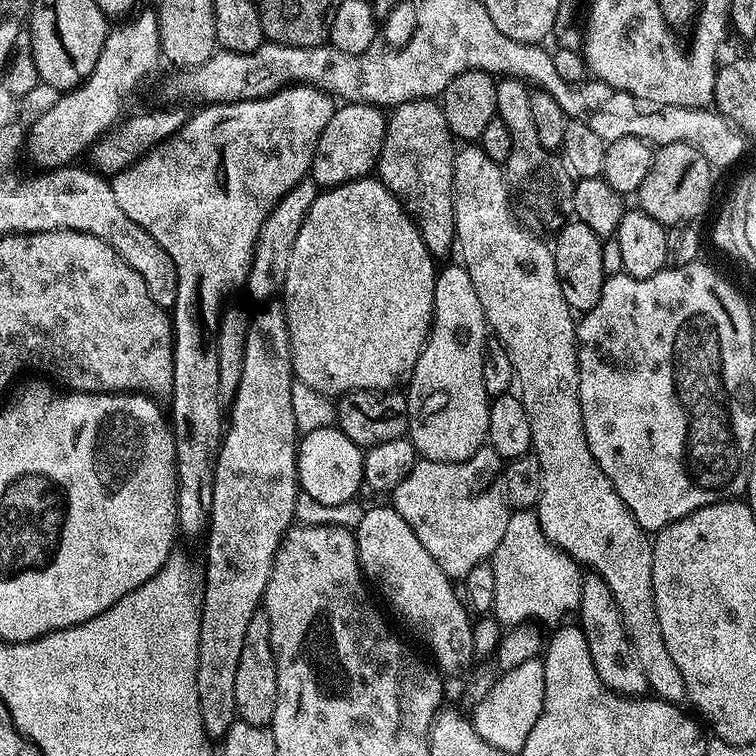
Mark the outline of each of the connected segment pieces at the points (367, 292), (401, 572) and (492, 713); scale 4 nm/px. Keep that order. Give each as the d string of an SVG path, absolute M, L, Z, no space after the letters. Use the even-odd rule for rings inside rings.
M379 178L351 180L345 184L339 184L336 188L323 189L317 195L314 206L310 206L302 222L302 230L298 230L298 238L294 238L294 250L290 250L290 266L286 266L286 278L282 289L282 303L290 336L293 377L299 383L310 386L310 390L322 392L329 398L339 397L345 392L358 388L364 388L368 392L383 392L403 385L411 377L424 344L428 340L428 332L432 328L437 271L437 261L428 251L426 242L422 242L422 234L416 229L412 217L404 209L399 198Z
M391 506L371 508L365 511L362 522L354 530L356 553L360 571L369 585L374 586L388 599L388 604L409 624L420 631L422 639L432 651L431 659L441 673L460 672L474 657L472 647L473 617L448 576L430 558L426 546L418 542L418 534L410 530L406 518Z
M539 659L526 661L516 669L503 673L493 684L479 704L471 709L470 719L474 730L505 754L518 754L522 746L526 746L526 737L534 730L534 722L538 722L538 714L542 714L542 702L546 690L544 666Z

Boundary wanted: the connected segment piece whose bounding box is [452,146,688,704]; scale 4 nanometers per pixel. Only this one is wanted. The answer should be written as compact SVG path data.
M464 146L457 151L452 179L455 247L458 252L460 248L459 259L470 274L470 282L474 282L474 290L478 290L478 302L482 302L484 319L491 335L493 332L496 335L493 337L508 351L516 371L514 380L518 388L520 384L518 395L530 418L531 451L538 458L542 470L542 490L534 509L542 534L546 534L554 546L565 549L573 560L584 566L589 564L592 567L589 569L603 578L606 586L610 586L610 594L614 594L614 602L618 602L628 636L642 662L642 670L646 670L649 689L669 704L687 701L686 681L682 679L674 658L670 658L670 650L666 650L666 642L662 642L662 630L658 626L652 585L652 540L649 533L638 526L634 514L630 514L622 498L618 498L610 478L602 474L602 466L594 462L594 454L590 454L590 446L586 442L580 405L580 371L576 361L577 321L566 298L562 298L562 286L558 282L551 247L547 243L544 245L540 241L543 239L534 234L531 228L525 228L518 219L505 169L480 146Z

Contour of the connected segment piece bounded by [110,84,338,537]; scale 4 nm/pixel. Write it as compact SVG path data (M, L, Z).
M294 84L280 89L273 96L263 96L257 100L235 100L229 104L209 104L201 107L201 112L192 112L188 121L183 124L169 140L164 140L157 148L152 148L138 162L134 162L126 170L119 172L117 176L111 177L110 183L114 202L122 209L122 214L130 218L130 222L138 222L166 254L176 267L176 277L178 278L178 298L170 310L172 317L172 391L170 401L172 400L172 412L170 408L170 427L174 446L176 447L176 522L181 533L188 536L203 537L208 530L208 511L212 505L212 487L214 486L214 470L216 469L216 455L220 452L220 441L224 435L226 427L225 417L220 416L222 405L220 395L218 394L218 362L214 351L214 337L216 327L220 325L220 313L225 307L224 295L232 292L236 287L247 285L248 275L250 274L250 262L254 254L254 246L258 234L262 230L262 222L265 215L276 205L284 195L294 186L298 186L300 180L305 179L312 171L312 159L314 150L318 146L318 138L322 130L326 130L326 122L336 112L338 107L337 101L323 92L321 88L309 86L307 84Z

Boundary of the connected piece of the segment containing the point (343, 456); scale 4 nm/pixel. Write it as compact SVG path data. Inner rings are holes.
M319 428L303 433L299 437L296 450L296 476L300 479L300 491L310 494L314 502L322 502L322 506L338 506L347 500L357 499L364 484L364 452L339 428Z

